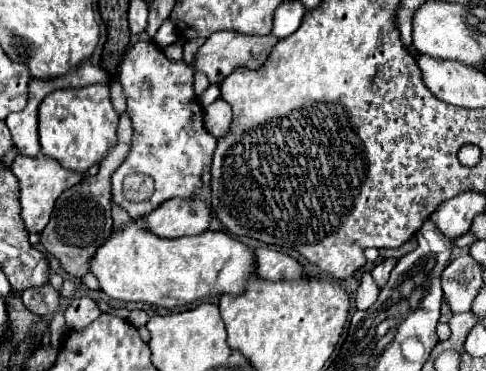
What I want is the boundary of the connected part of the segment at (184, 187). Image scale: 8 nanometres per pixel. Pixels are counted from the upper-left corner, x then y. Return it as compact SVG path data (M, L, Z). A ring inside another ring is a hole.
M137 42L133 44L125 58L119 72L119 82L125 92L127 100L127 114L133 126L133 138L131 138L131 150L125 158L125 162L111 174L113 184L113 200L129 212L131 218L143 218L157 206L161 206L169 198L191 198L201 188L201 174L211 168L211 158L217 146L217 140L207 134L203 126L203 108L197 102L197 96L193 94L193 68L189 68L185 62L173 62L169 60L161 48L153 46L155 42ZM139 178L143 182L141 194L131 194L129 180L135 182Z

